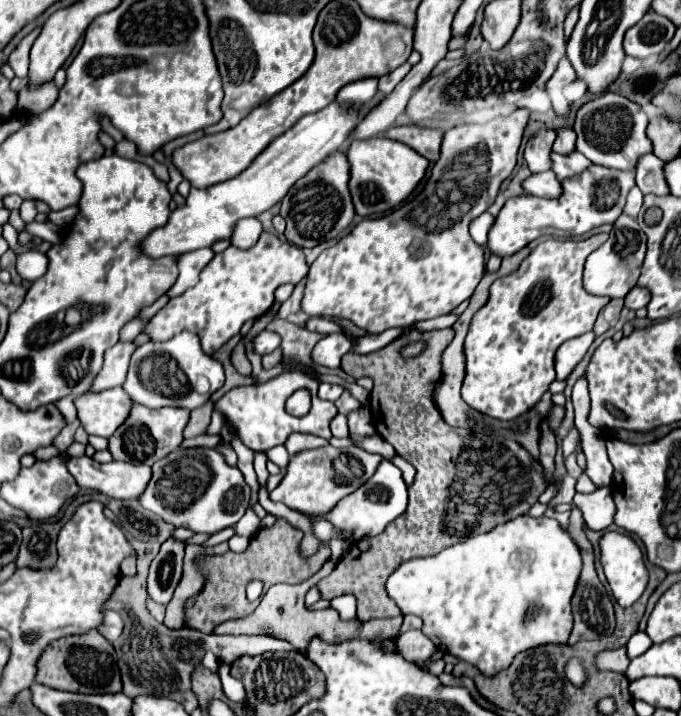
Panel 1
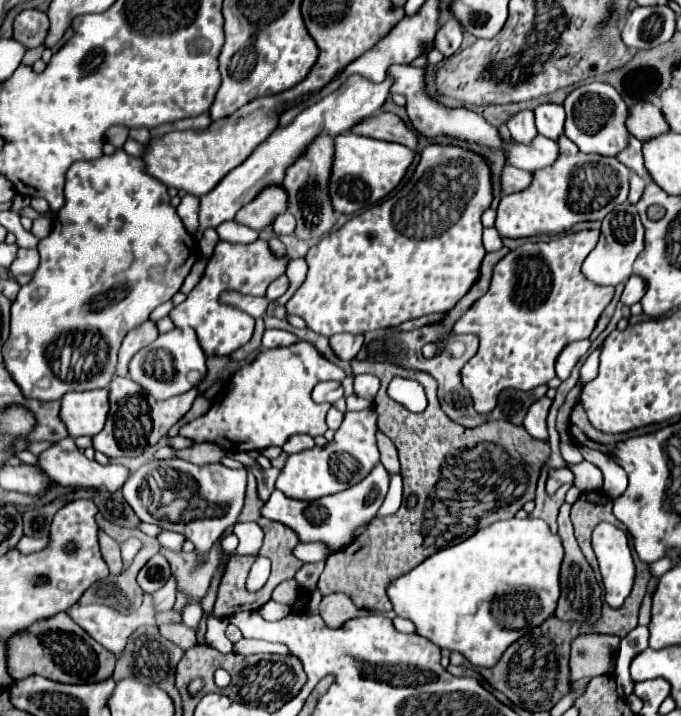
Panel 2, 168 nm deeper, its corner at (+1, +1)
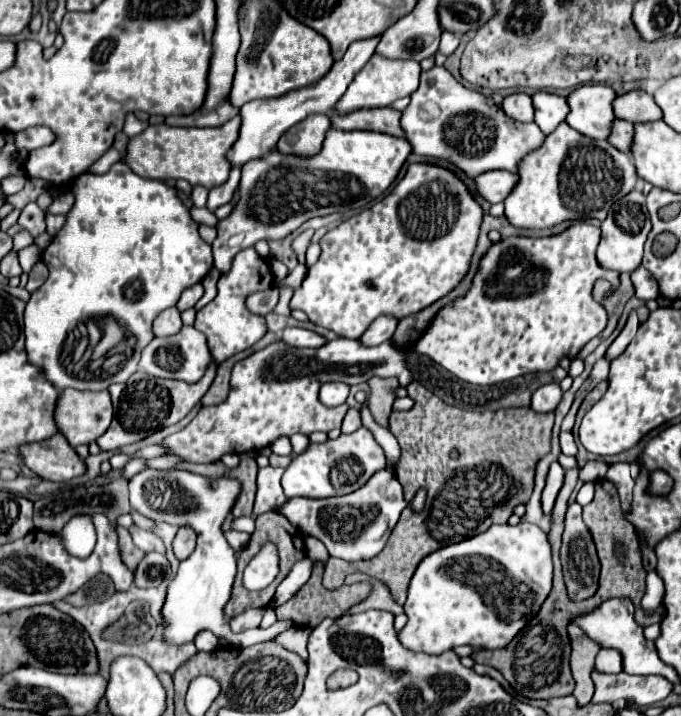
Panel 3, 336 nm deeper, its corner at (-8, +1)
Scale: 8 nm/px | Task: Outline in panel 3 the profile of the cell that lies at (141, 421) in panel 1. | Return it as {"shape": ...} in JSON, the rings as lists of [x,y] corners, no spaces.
{"shape":[[[213,361],[207,367],[203,379],[193,383],[193,385],[185,383],[185,381],[177,381],[177,379],[151,377],[147,373],[135,373],[135,375],[131,375],[129,381],[111,385],[109,393],[111,393],[115,415],[113,415],[109,429],[97,439],[97,445],[101,447],[101,451],[115,451],[123,445],[141,441],[147,435],[181,421],[207,393],[207,389],[211,387],[211,383],[215,379],[215,371],[217,371],[217,361]]]}

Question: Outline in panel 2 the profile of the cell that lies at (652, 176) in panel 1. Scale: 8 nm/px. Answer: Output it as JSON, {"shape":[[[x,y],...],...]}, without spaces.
{"shape":[[[630,137],[630,147],[626,151],[622,151],[618,157],[618,161],[622,161],[628,169],[632,169],[636,175],[640,175],[646,181],[652,181],[648,169],[644,167],[644,157],[642,157],[642,143],[638,143],[638,139]]]}

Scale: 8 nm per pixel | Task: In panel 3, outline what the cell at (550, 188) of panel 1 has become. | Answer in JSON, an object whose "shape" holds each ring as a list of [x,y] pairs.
{"shape":[[[485,171],[475,177],[475,193],[491,205],[503,201],[513,185],[515,173],[511,171]]]}

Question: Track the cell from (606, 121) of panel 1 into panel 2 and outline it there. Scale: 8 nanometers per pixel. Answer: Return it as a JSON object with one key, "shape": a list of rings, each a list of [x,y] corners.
{"shape":[[[588,83],[574,89],[566,97],[566,137],[588,155],[606,155],[616,157],[620,151],[628,147],[630,131],[626,121],[630,117],[630,109],[618,91],[608,83]]]}

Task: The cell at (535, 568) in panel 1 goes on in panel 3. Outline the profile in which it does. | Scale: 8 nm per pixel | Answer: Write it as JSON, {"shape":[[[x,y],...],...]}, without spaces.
{"shape":[[[533,523],[491,525],[481,535],[429,553],[417,565],[403,605],[407,623],[399,631],[399,641],[427,655],[441,655],[459,645],[501,649],[539,611],[551,591],[551,581],[553,561],[547,533]]]}

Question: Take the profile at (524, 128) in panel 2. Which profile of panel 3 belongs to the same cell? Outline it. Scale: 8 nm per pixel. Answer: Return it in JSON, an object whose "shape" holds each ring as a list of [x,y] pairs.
{"shape":[[[511,93],[503,99],[503,111],[519,121],[533,121],[531,97],[527,93]]]}

